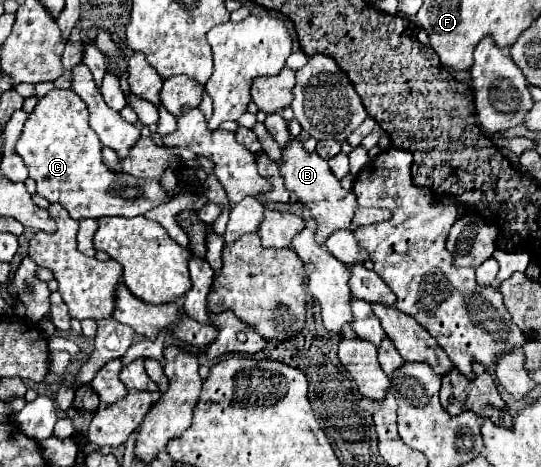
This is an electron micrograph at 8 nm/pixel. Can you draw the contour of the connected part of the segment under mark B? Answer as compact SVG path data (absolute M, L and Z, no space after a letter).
M291 139L289 145L283 149L283 163L279 165L281 175L285 177L285 187L293 191L299 201L309 209L309 217L317 221L317 233L315 241L323 245L329 235L333 235L339 229L351 229L355 231L357 227L381 223L385 219L391 219L389 209L363 209L357 205L357 197L353 191L345 191L339 185L339 179L333 177L329 165L325 159L321 159L317 153L309 155L301 139Z

